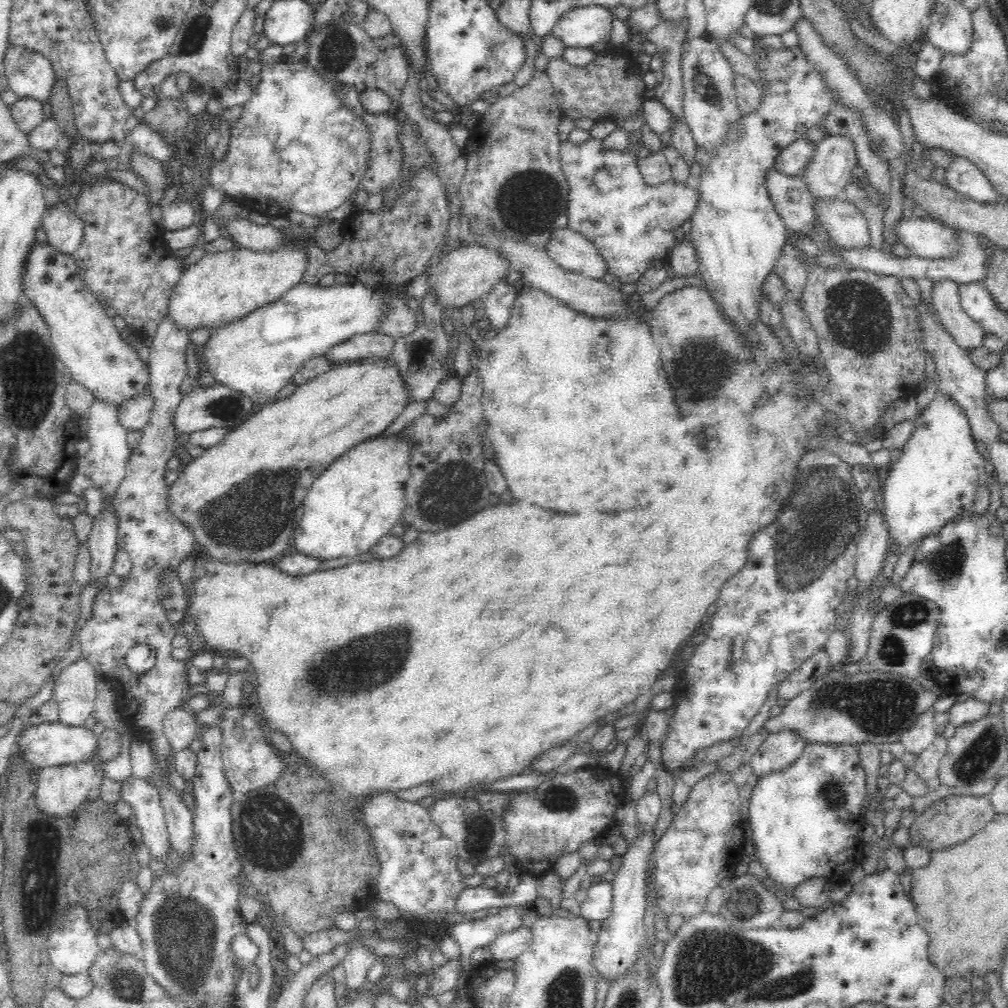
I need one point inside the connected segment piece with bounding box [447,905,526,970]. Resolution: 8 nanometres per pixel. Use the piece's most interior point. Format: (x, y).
(468, 935)

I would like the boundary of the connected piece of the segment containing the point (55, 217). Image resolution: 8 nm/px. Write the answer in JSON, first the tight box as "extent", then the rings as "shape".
{"extent":[41,199,82,255],"shape":[[[59,199],[52,206],[45,206],[41,230],[47,235],[49,246],[63,254],[72,255],[82,244],[82,220],[76,215],[75,209],[68,206],[67,201]]]}

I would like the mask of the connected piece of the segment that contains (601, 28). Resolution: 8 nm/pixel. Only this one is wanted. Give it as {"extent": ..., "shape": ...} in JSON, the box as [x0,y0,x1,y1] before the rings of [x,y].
{"extent":[551,7,612,48],"shape":[[[576,7],[558,20],[551,34],[560,39],[565,47],[592,48],[610,40],[612,22],[612,12],[606,7]]]}

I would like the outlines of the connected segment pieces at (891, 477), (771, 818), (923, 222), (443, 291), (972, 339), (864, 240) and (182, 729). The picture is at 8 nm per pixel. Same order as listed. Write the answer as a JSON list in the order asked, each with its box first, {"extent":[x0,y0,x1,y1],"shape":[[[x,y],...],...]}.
[{"extent":[880,391,990,553],"shape":[[[937,391],[928,406],[913,418],[911,426],[913,427],[910,436],[902,447],[897,463],[890,466],[880,501],[883,520],[898,546],[899,553],[914,541],[924,538],[928,533],[956,521],[963,515],[986,516],[990,506],[990,490],[986,487],[989,476],[984,471],[987,460],[976,446],[970,419],[962,405],[950,393]]]},{"extent":[746,742,866,888],"shape":[[[830,742],[807,743],[801,756],[796,757],[786,768],[770,772],[758,778],[750,792],[749,818],[746,826],[752,829],[755,849],[768,878],[785,888],[793,888],[806,877],[822,876],[830,883],[840,883],[858,865],[860,848],[856,846],[862,840],[857,829],[856,818],[866,796],[866,782],[857,748],[852,744],[832,744]]]},{"extent":[894,215,960,258],"shape":[[[914,215],[902,218],[894,224],[896,240],[904,244],[915,256],[922,258],[950,258],[960,250],[956,231],[942,226],[928,217]]]},{"extent":[426,244,509,310],"shape":[[[471,244],[460,246],[448,252],[440,259],[440,262],[432,264],[426,272],[426,284],[428,284],[428,295],[436,301],[436,305],[444,310],[460,310],[465,305],[472,304],[482,299],[494,285],[500,282],[509,272],[508,261],[502,259],[496,251]]]},{"extent":[932,280,984,350],"shape":[[[954,280],[934,281],[932,289],[934,315],[955,343],[968,350],[982,348],[984,327],[972,319],[961,306],[960,286]]]},{"extent":[812,195,870,248],"shape":[[[842,195],[812,200],[816,222],[833,242],[845,248],[868,246],[870,234],[864,213]]]},{"extent":[163,702,197,753],"shape":[[[181,702],[180,706],[176,706],[166,714],[163,721],[163,734],[174,753],[182,748],[188,748],[193,740],[197,739],[196,721],[195,713],[185,706],[185,702]]]}]

